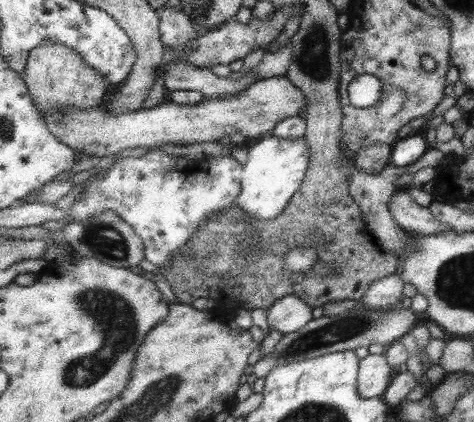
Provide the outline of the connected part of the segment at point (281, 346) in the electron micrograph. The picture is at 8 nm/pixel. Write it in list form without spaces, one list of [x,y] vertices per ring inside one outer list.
[[[356,302],[351,310],[345,310],[338,316],[321,315],[317,319],[311,319],[300,330],[283,335],[273,352],[259,358],[252,366],[253,374],[256,378],[265,378],[267,372],[280,364],[315,358],[327,353],[353,351],[359,347],[367,349],[370,344],[386,347],[408,334],[414,328],[415,320],[415,313],[410,308],[403,308],[400,303],[389,310],[371,310]]]

